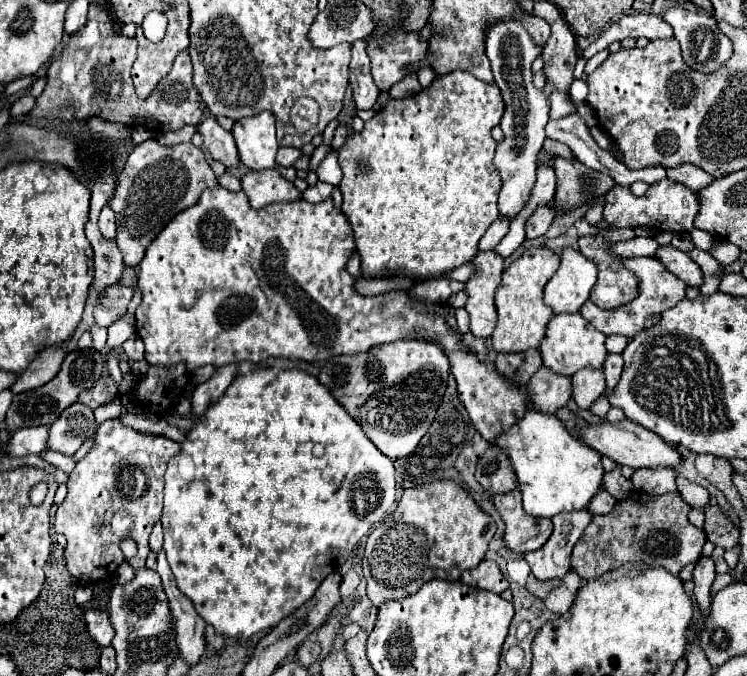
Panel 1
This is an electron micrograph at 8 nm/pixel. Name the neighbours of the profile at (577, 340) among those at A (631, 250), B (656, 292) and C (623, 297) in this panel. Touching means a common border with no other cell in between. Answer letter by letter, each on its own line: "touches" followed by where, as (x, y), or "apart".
A: apart
B: touches (592, 325)
C: apart

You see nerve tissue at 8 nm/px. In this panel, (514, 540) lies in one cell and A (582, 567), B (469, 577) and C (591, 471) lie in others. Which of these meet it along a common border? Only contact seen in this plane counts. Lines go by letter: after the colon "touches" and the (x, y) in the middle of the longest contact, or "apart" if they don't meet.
A: apart
B: apart
C: touches (524, 508)

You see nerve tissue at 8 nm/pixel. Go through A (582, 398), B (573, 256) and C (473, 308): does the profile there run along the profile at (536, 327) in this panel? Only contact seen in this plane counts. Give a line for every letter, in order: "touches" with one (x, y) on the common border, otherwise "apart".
A: apart
B: touches (546, 284)
C: touches (494, 302)

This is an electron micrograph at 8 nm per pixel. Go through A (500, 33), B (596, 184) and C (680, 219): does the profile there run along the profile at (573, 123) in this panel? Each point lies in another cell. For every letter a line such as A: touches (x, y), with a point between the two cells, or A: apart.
A: touches (545, 127)
B: touches (595, 169)
C: touches (658, 182)

